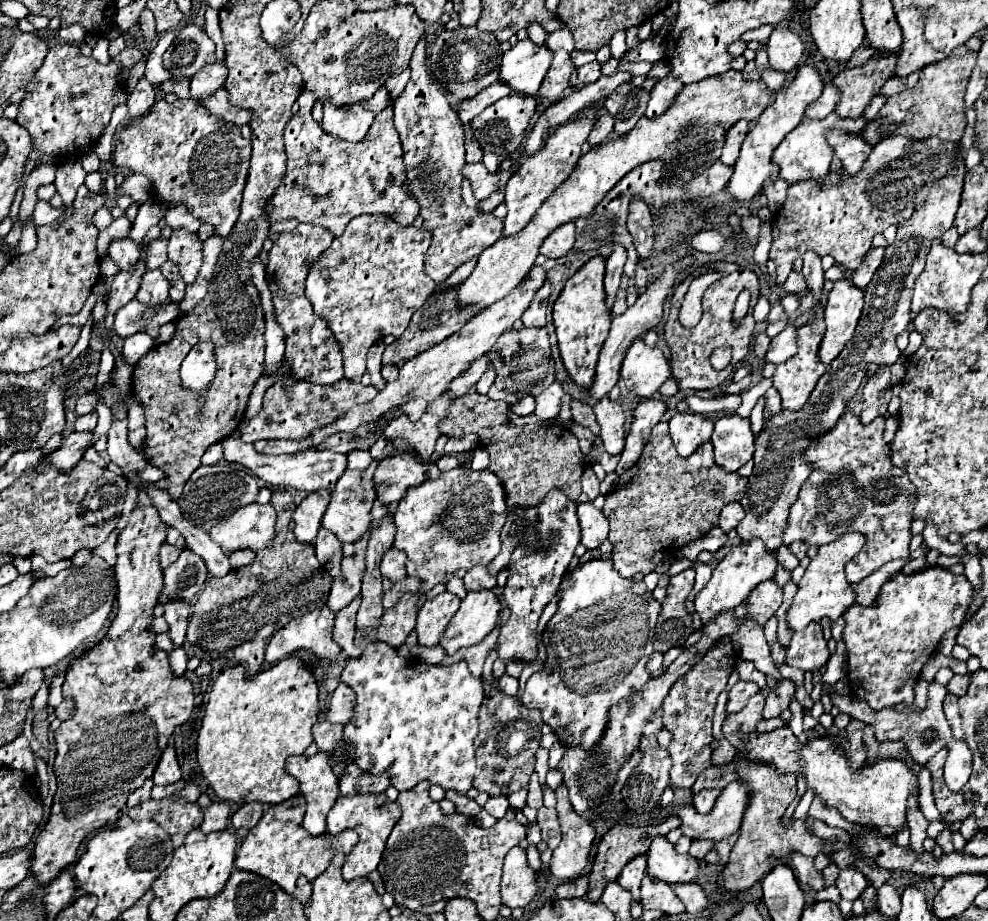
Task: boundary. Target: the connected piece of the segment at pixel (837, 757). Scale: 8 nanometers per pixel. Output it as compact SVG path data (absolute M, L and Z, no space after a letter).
M779 728L767 734L741 734L741 740L747 744L749 754L737 754L737 760L751 760L751 762L769 762L779 772L801 772L807 778L807 786L811 786L827 806L837 808L845 820L867 824L867 826L891 826L895 832L899 832L907 824L907 800L909 796L919 794L919 782L917 772L913 772L903 760L879 760L873 766L863 766L861 770L853 772L849 768L849 762L845 758L845 752L841 746L837 746L829 738L809 738L809 744L803 746L795 740L793 732L789 728Z

